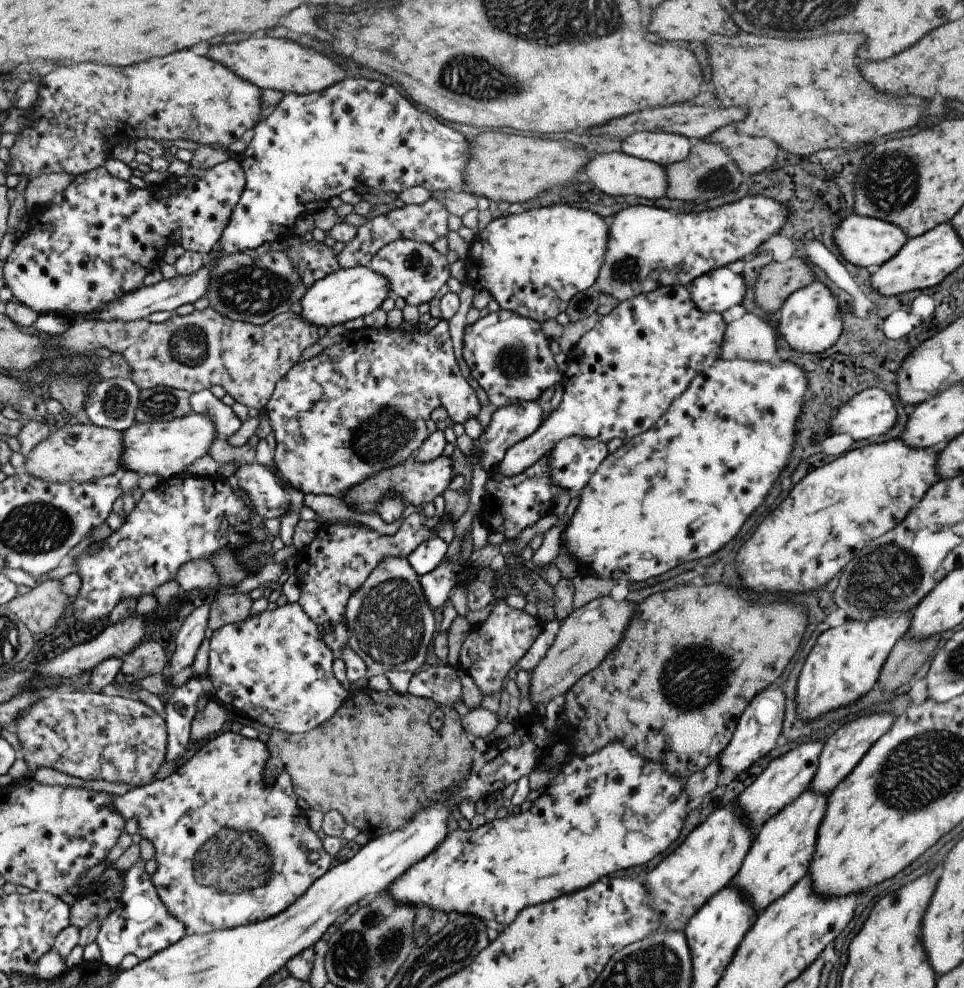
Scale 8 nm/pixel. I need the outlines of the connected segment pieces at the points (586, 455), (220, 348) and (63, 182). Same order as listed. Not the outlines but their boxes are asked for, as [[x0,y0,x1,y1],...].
[[548,436,609,497],[58,306,319,412],[25,172,75,213]]

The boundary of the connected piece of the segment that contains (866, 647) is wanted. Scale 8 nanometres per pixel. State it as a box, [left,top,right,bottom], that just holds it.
[796,610,912,722]

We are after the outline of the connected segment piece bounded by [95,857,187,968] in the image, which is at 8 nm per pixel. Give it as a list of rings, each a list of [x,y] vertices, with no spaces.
[[[139,857],[138,861],[122,875],[120,906],[101,922],[102,926],[96,936],[95,942],[102,953],[101,961],[110,968],[120,968],[122,960],[130,954],[144,961],[176,944],[187,935],[186,924],[172,916],[166,904],[158,897],[152,883],[152,875],[146,872],[145,865],[146,862]]]

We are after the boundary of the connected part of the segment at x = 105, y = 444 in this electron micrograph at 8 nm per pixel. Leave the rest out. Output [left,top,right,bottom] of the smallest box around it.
[21,423,122,483]

